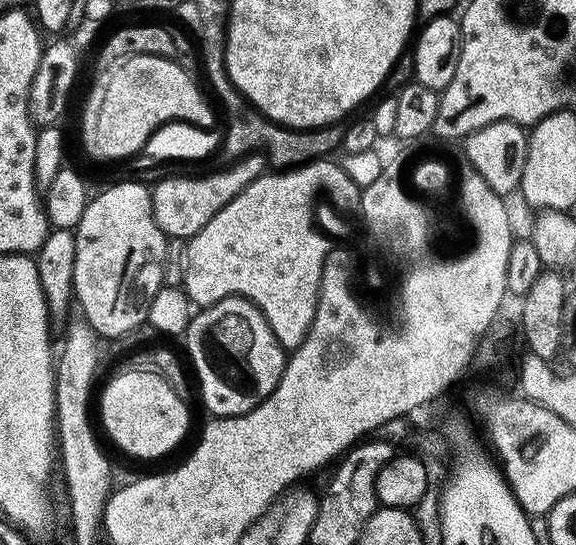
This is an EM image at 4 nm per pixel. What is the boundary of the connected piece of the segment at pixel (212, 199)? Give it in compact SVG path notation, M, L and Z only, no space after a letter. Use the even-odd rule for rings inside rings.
M248 155L228 165L231 166L220 173L207 173L204 177L167 177L153 185L153 215L157 227L161 227L168 238L190 239L197 235L197 231L201 231L201 227L205 227L205 223L209 223L209 219L221 211L221 207L225 207L242 189L264 176L269 169L266 160L258 155Z

